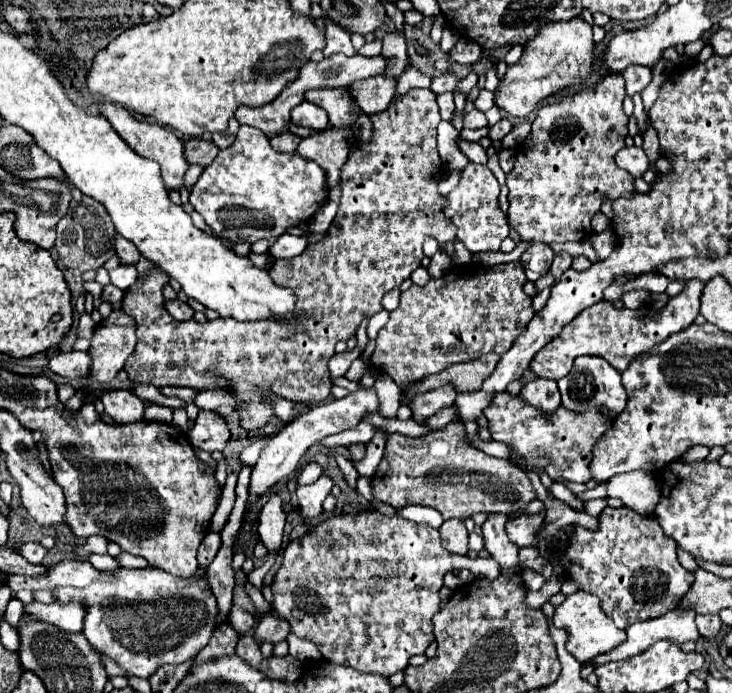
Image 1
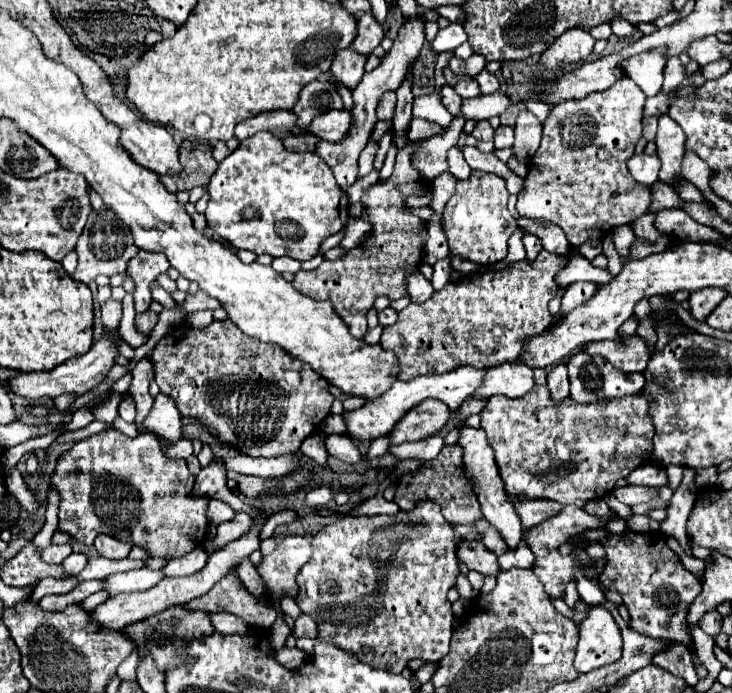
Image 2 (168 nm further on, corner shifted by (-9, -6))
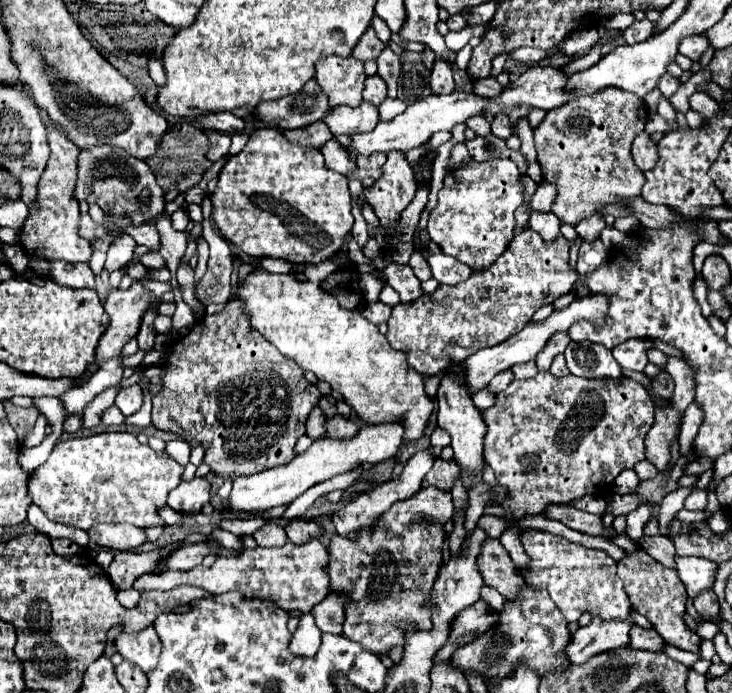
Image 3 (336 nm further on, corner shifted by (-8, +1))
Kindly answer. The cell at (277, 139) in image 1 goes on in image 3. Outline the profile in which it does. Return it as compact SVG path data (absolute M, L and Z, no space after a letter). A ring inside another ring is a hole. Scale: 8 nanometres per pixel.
M322 120L306 126L306 128L298 128L298 130L286 130L284 136L292 142L292 144L300 144L300 146L312 146L312 148L322 148L330 138L332 132L326 128L326 124Z

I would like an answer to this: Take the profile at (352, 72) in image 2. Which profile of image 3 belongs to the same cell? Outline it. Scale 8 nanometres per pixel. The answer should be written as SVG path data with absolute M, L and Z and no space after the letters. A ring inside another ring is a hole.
M328 56L316 64L316 82L328 96L328 106L358 106L364 88L364 64L352 56Z

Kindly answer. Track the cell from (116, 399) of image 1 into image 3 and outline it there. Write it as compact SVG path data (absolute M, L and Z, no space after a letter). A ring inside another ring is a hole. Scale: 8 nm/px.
M138 384L130 386L130 388L122 388L116 396L116 406L120 408L120 412L124 416L138 412L142 406L142 388Z

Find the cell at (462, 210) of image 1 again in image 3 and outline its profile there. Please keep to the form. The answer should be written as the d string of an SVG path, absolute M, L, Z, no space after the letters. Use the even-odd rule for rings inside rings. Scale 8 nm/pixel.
M492 158L486 162L470 160L460 170L454 172L454 186L452 188L444 186L438 192L438 204L430 212L430 220L428 220L430 240L440 246L442 254L456 258L458 262L470 266L472 270L486 270L502 254L502 248L506 248L506 244L510 244L510 240L514 238L514 228L516 228L514 210L522 202L524 202L524 186L520 182L520 170L512 160L502 160L502 158Z

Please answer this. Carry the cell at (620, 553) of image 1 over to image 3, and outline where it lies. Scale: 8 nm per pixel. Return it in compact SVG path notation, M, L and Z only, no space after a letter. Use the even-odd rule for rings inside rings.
M642 548L636 554L628 554L624 560L618 562L618 576L624 582L624 590L630 596L632 608L636 612L640 612L642 616L646 616L654 630L672 646L680 648L680 650L688 650L698 654L700 652L700 640L698 636L694 636L692 630L686 628L682 616L686 612L686 588L682 584L682 580L678 578L678 574L670 568L664 568L660 562L656 562L654 558L650 558Z

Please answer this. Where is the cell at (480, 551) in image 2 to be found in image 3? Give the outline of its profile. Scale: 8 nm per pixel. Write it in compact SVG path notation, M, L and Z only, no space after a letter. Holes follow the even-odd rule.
M486 540L486 544L482 546L482 556L478 558L478 566L486 586L496 588L506 600L518 598L524 582L508 552L502 548L500 540Z

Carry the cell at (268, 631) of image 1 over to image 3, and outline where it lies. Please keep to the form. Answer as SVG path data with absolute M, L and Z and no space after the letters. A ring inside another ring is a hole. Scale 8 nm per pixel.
M332 590L330 596L326 596L326 600L322 600L320 604L314 606L312 616L318 624L318 628L322 632L330 632L330 634L342 634L344 628L344 610L346 610L346 596L342 592Z

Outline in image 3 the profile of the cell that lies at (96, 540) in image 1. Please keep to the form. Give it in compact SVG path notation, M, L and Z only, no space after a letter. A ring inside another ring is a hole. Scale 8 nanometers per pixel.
M98 524L88 530L90 542L106 550L136 550L146 542L146 532L132 524Z

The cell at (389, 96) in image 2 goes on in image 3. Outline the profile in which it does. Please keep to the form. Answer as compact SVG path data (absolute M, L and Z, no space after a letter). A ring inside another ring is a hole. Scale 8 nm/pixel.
M378 74L368 76L362 96L364 96L364 100L372 102L374 106L380 106L384 102L384 98L386 98L386 82Z

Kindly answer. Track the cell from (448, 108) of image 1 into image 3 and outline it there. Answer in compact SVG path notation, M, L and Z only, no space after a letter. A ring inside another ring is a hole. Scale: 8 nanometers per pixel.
M436 56L432 76L430 76L430 86L434 94L450 94L454 92L454 78L452 78L452 62Z

